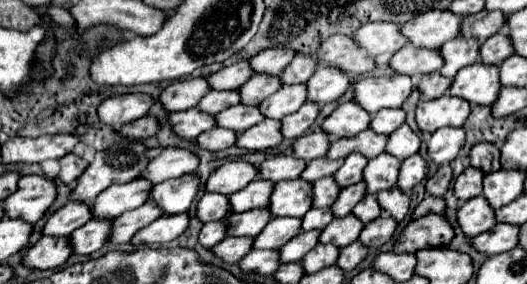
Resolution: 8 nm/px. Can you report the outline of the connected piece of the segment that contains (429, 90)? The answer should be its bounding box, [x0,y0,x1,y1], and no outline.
[417,73,453,99]

